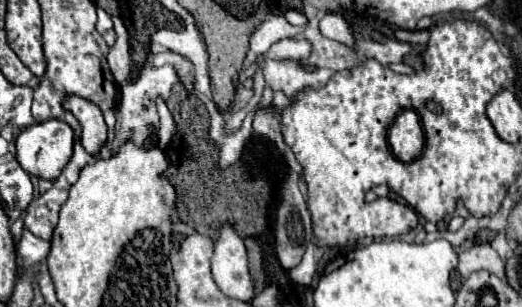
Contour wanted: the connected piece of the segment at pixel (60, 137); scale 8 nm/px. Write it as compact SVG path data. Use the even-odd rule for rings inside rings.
M47 119L43 123L33 123L31 127L23 129L17 137L17 161L29 175L37 175L41 179L55 181L71 159L73 141L75 141L73 137L75 133L71 125L67 125L63 119Z

